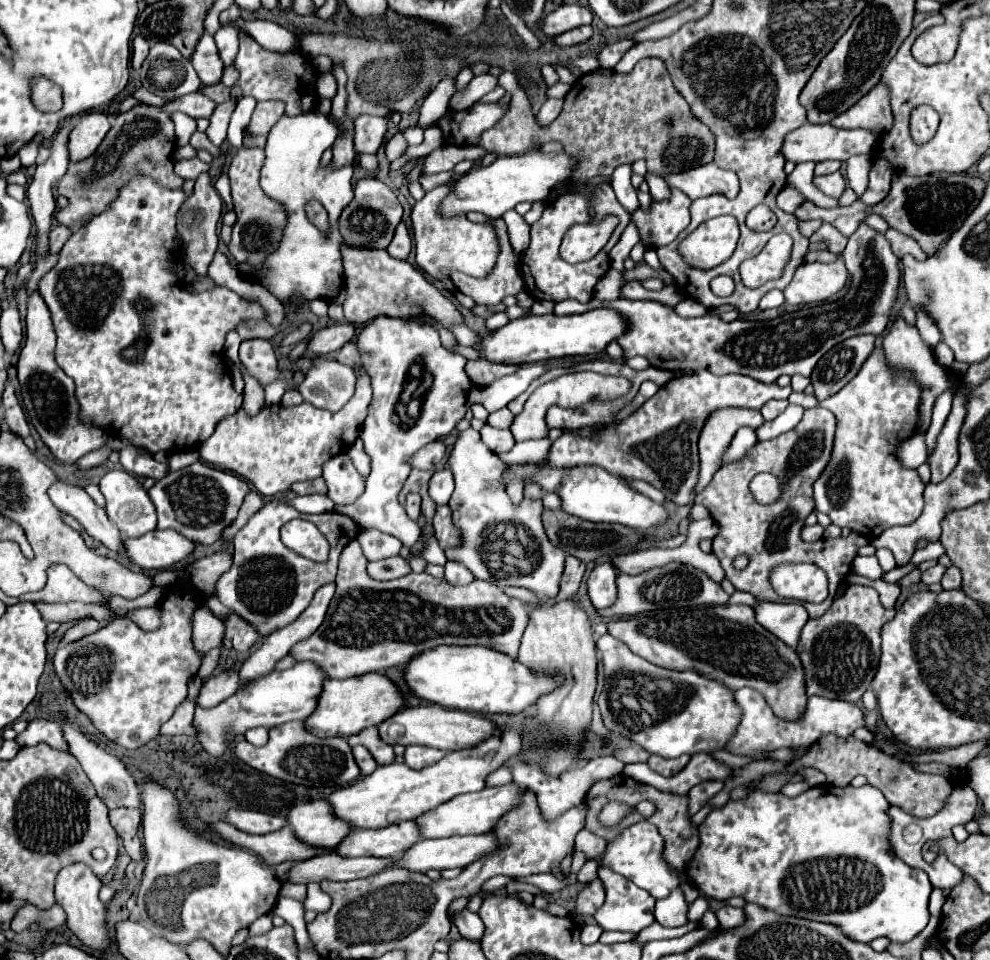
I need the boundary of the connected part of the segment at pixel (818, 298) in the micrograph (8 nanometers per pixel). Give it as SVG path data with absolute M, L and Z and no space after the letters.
M809 262L797 268L785 292L787 304L821 304L843 290L849 279L845 264Z

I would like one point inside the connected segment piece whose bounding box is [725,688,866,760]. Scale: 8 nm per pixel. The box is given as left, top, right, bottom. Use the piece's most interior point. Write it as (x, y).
(759, 732)

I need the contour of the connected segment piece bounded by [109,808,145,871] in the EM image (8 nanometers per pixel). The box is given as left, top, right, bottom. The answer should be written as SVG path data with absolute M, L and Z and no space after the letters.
M115 808L115 810L109 810L109 820L111 820L111 826L115 828L117 836L121 838L127 854L133 860L137 860L137 863L141 863L142 871L145 865L145 854L143 844L137 838L137 826L141 822L141 812L131 810L131 808Z

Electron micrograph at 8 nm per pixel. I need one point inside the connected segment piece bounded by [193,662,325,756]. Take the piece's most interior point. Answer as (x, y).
(280, 697)

